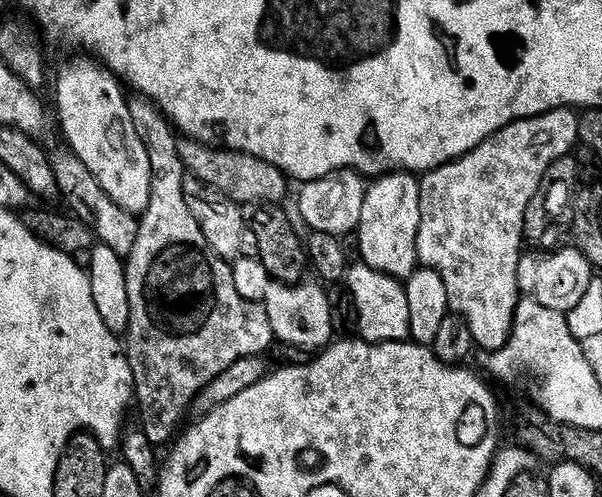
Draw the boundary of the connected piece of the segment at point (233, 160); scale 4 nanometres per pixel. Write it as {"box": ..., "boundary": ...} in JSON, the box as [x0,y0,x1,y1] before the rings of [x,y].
{"box":[178,138,289,205],"boundary":[[[191,138],[178,139],[178,158],[182,162],[185,173],[189,177],[202,181],[206,186],[226,194],[236,204],[274,204],[283,205],[288,196],[289,177],[284,175],[278,166],[266,162],[262,158],[254,158],[248,152],[204,148],[201,141]]]}

